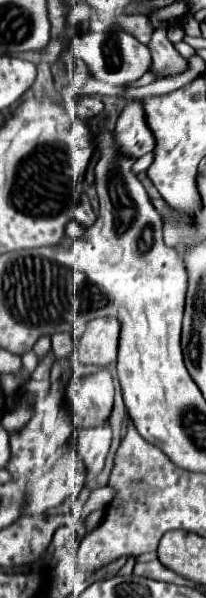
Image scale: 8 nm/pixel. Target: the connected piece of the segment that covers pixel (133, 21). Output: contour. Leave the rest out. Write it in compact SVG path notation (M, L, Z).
M122 16L122 22L113 22L113 24L126 28L142 44L148 44L152 38L152 32L154 32L154 26L150 24L150 20L146 16Z

